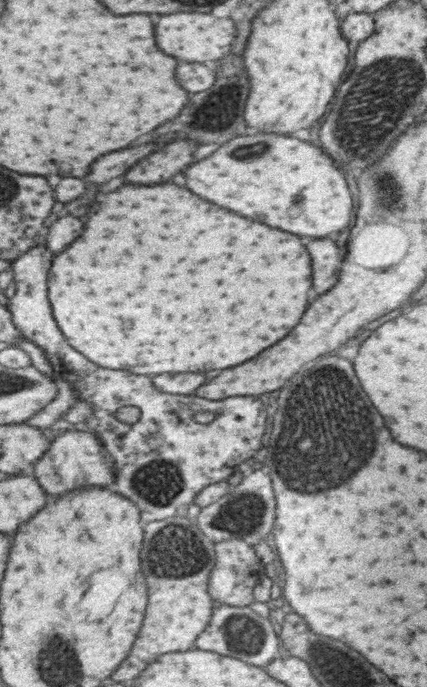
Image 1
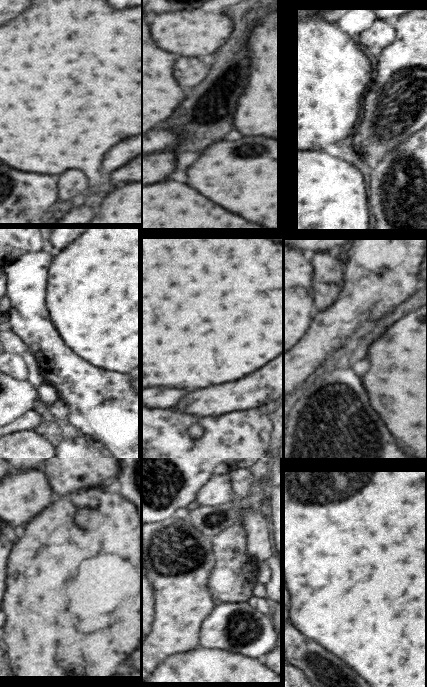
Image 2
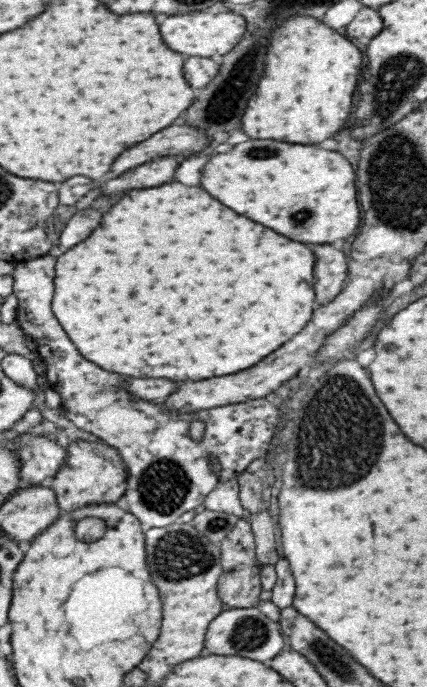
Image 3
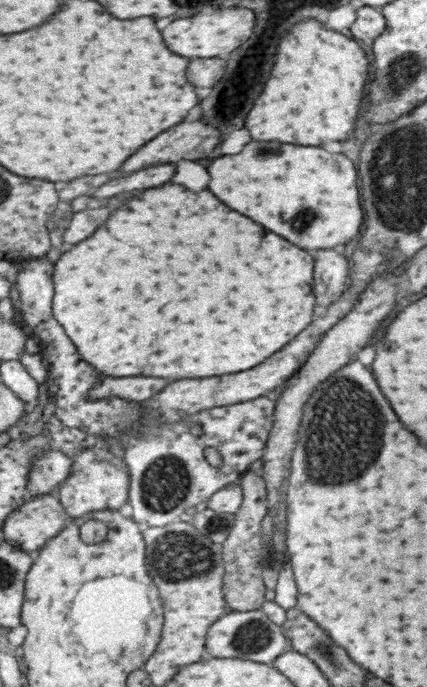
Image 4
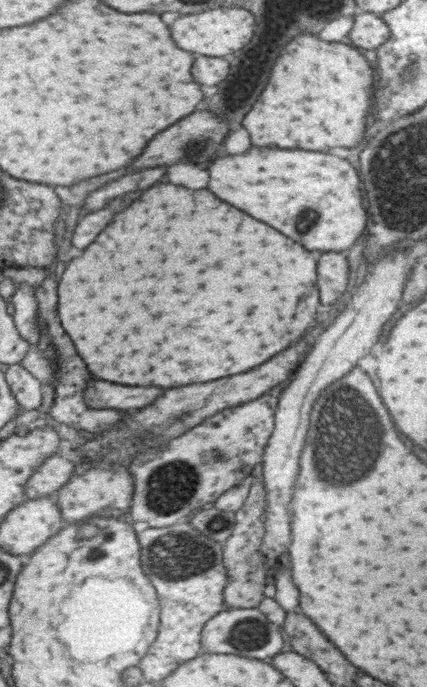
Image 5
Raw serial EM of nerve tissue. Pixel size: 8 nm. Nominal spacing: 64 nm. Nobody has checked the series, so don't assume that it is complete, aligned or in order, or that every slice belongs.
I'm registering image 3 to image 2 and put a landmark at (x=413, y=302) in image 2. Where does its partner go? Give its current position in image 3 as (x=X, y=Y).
(x=414, y=292)

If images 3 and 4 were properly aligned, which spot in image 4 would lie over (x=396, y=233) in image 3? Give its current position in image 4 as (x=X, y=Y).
(x=395, y=233)

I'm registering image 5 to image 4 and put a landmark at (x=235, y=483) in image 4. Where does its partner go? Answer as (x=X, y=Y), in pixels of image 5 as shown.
(x=239, y=482)

